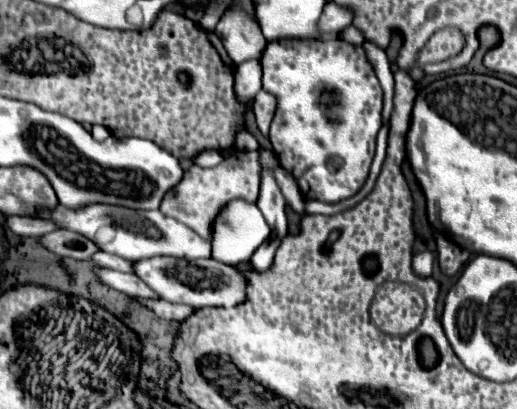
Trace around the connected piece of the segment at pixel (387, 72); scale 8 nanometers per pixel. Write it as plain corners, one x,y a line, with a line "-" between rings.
364,44
364,50
366,50
366,56
372,62
374,72
380,80
382,90
384,90
384,106
394,106
392,104
392,100
394,100
394,76
392,76
392,66
386,58
386,52
376,48
374,44

